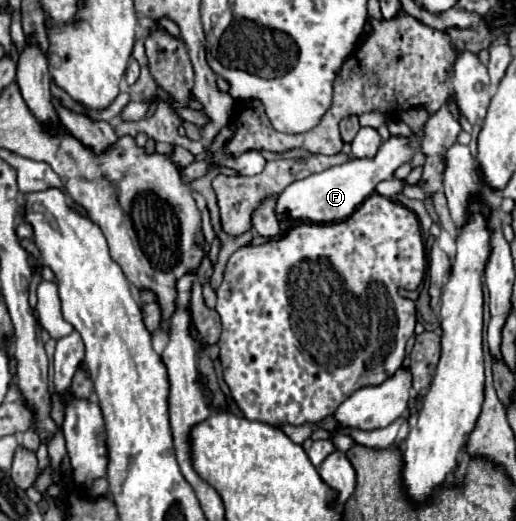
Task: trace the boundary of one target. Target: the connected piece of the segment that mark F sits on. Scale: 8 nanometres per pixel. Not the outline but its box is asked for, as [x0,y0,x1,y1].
[275,134,419,224]

